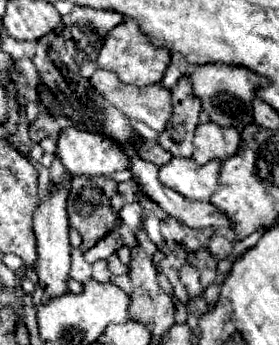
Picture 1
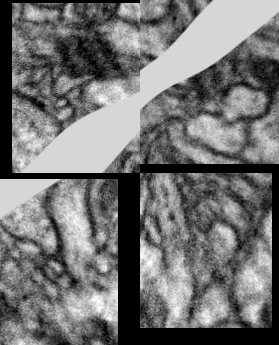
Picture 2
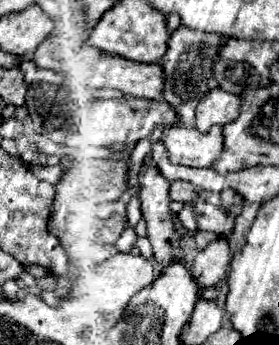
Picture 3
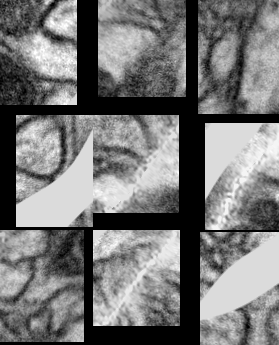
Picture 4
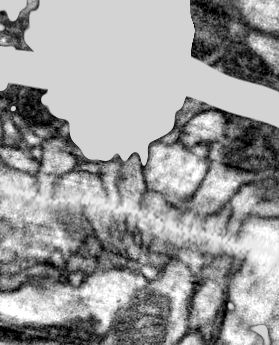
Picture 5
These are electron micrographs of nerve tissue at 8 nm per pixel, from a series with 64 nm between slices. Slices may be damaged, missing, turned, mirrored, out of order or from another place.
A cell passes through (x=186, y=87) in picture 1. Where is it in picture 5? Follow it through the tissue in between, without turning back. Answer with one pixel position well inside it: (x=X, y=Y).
(x=204, y=22)

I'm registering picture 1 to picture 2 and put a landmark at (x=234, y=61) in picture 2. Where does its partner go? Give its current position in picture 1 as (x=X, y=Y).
(x=204, y=97)

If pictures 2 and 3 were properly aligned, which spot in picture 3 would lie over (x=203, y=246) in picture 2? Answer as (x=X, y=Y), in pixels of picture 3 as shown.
(x=200, y=265)

